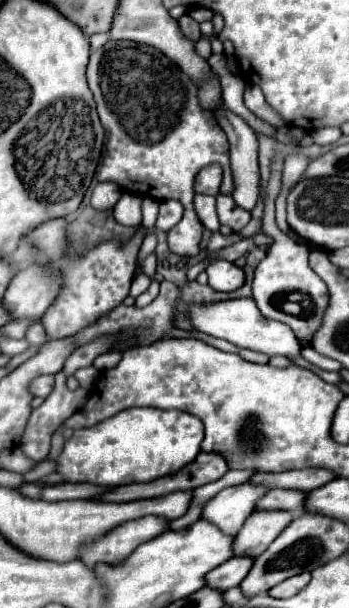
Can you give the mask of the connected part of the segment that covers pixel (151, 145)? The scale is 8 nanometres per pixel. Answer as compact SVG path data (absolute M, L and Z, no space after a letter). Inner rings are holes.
M109 40L91 52L87 82L95 96L97 112L107 134L105 154L97 168L99 182L117 182L121 190L155 200L175 198L183 204L183 220L167 232L169 250L179 258L199 254L203 224L193 210L193 180L201 168L219 164L223 168L221 194L231 194L229 142L215 118L201 110L197 90L167 56L159 50L129 40ZM167 120L175 120L167 130Z

